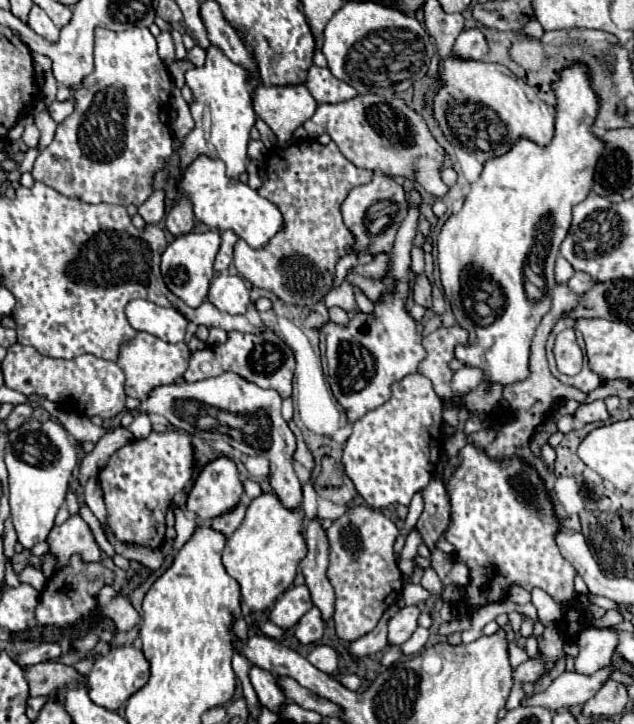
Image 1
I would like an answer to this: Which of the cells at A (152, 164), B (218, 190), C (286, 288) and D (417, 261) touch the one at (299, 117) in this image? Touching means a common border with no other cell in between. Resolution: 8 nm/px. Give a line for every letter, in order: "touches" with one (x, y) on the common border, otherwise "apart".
A: apart
B: apart
C: touches (287, 146)
D: apart

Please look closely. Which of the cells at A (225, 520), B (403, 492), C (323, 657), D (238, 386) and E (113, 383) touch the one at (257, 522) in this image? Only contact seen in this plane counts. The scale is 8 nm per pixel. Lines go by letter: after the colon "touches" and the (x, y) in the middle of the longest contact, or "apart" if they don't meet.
A: touches (240, 523)
B: apart
C: apart
D: touches (282, 503)
E: apart

